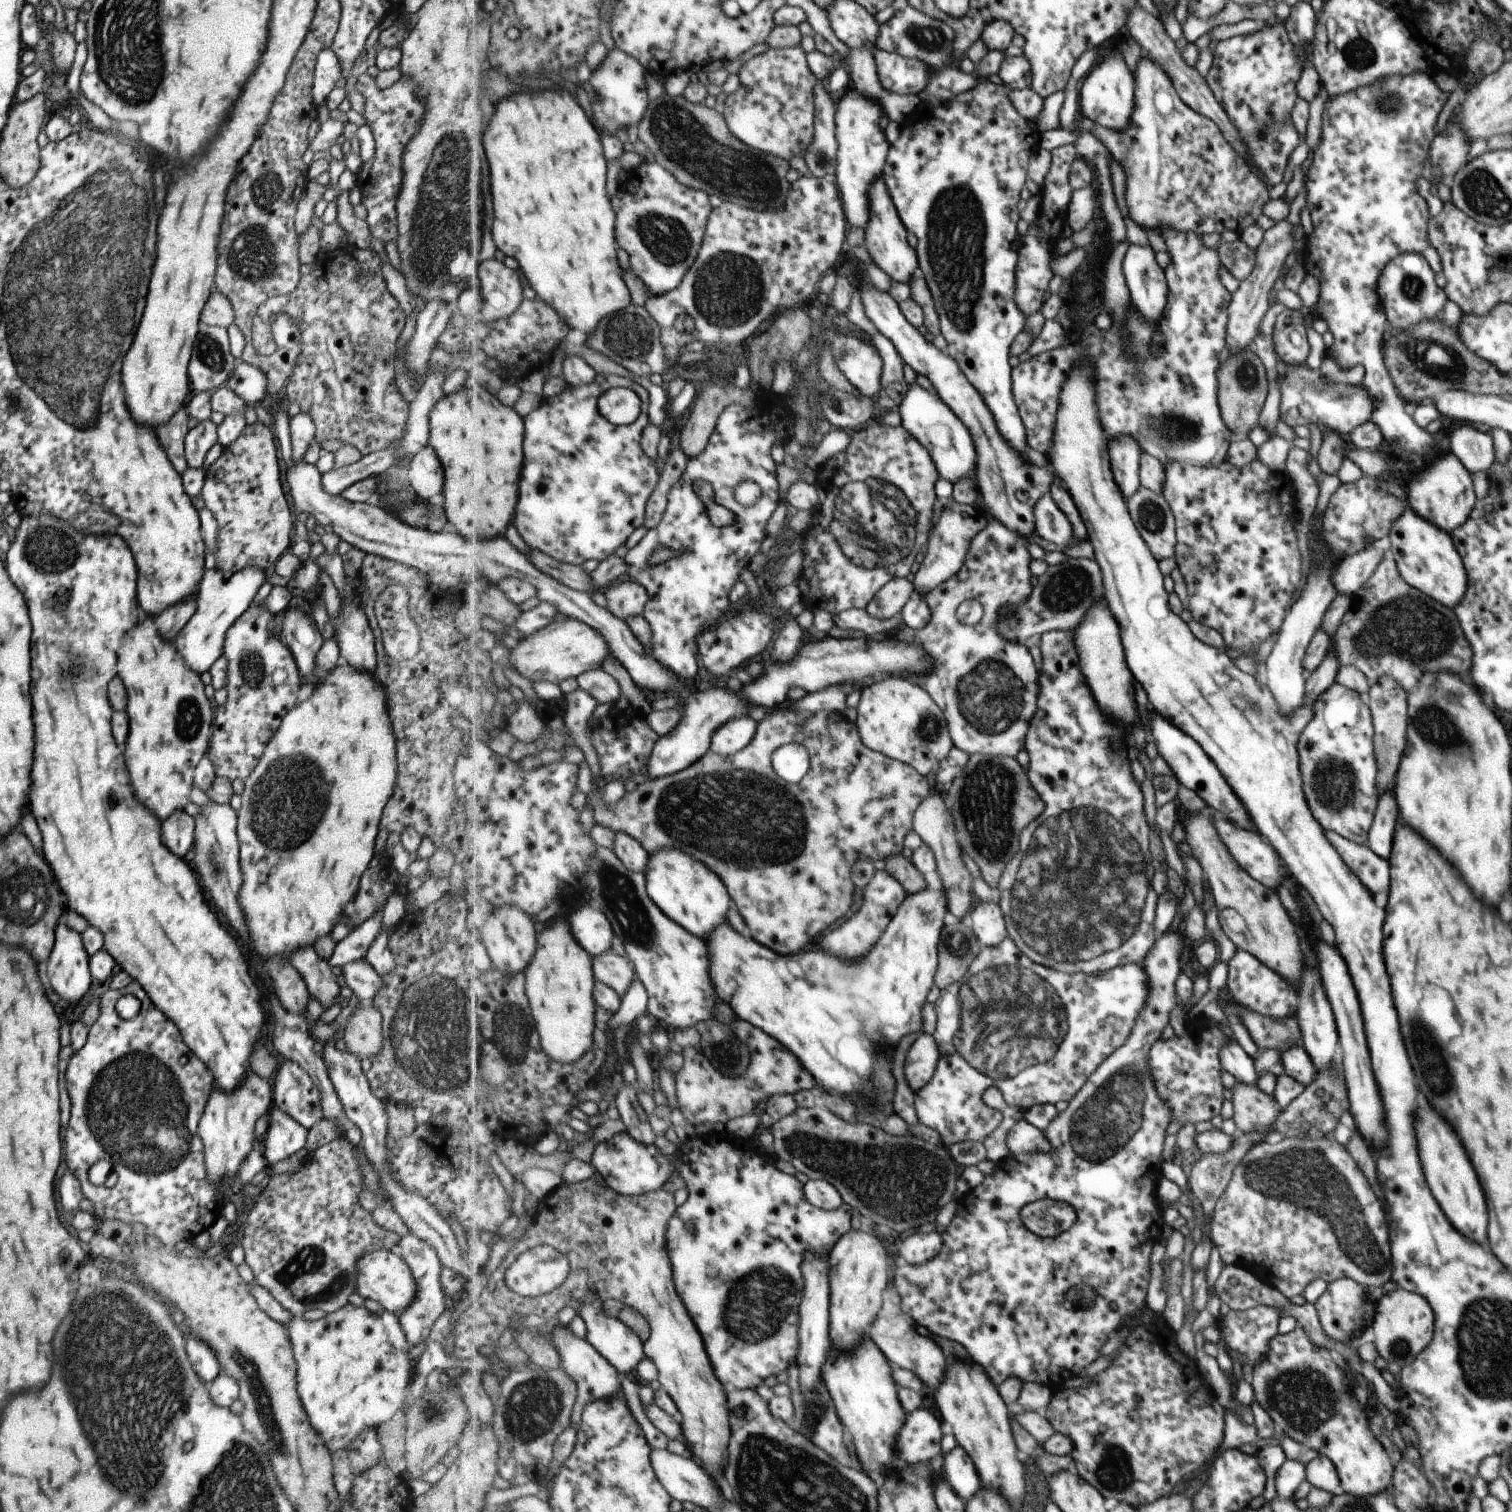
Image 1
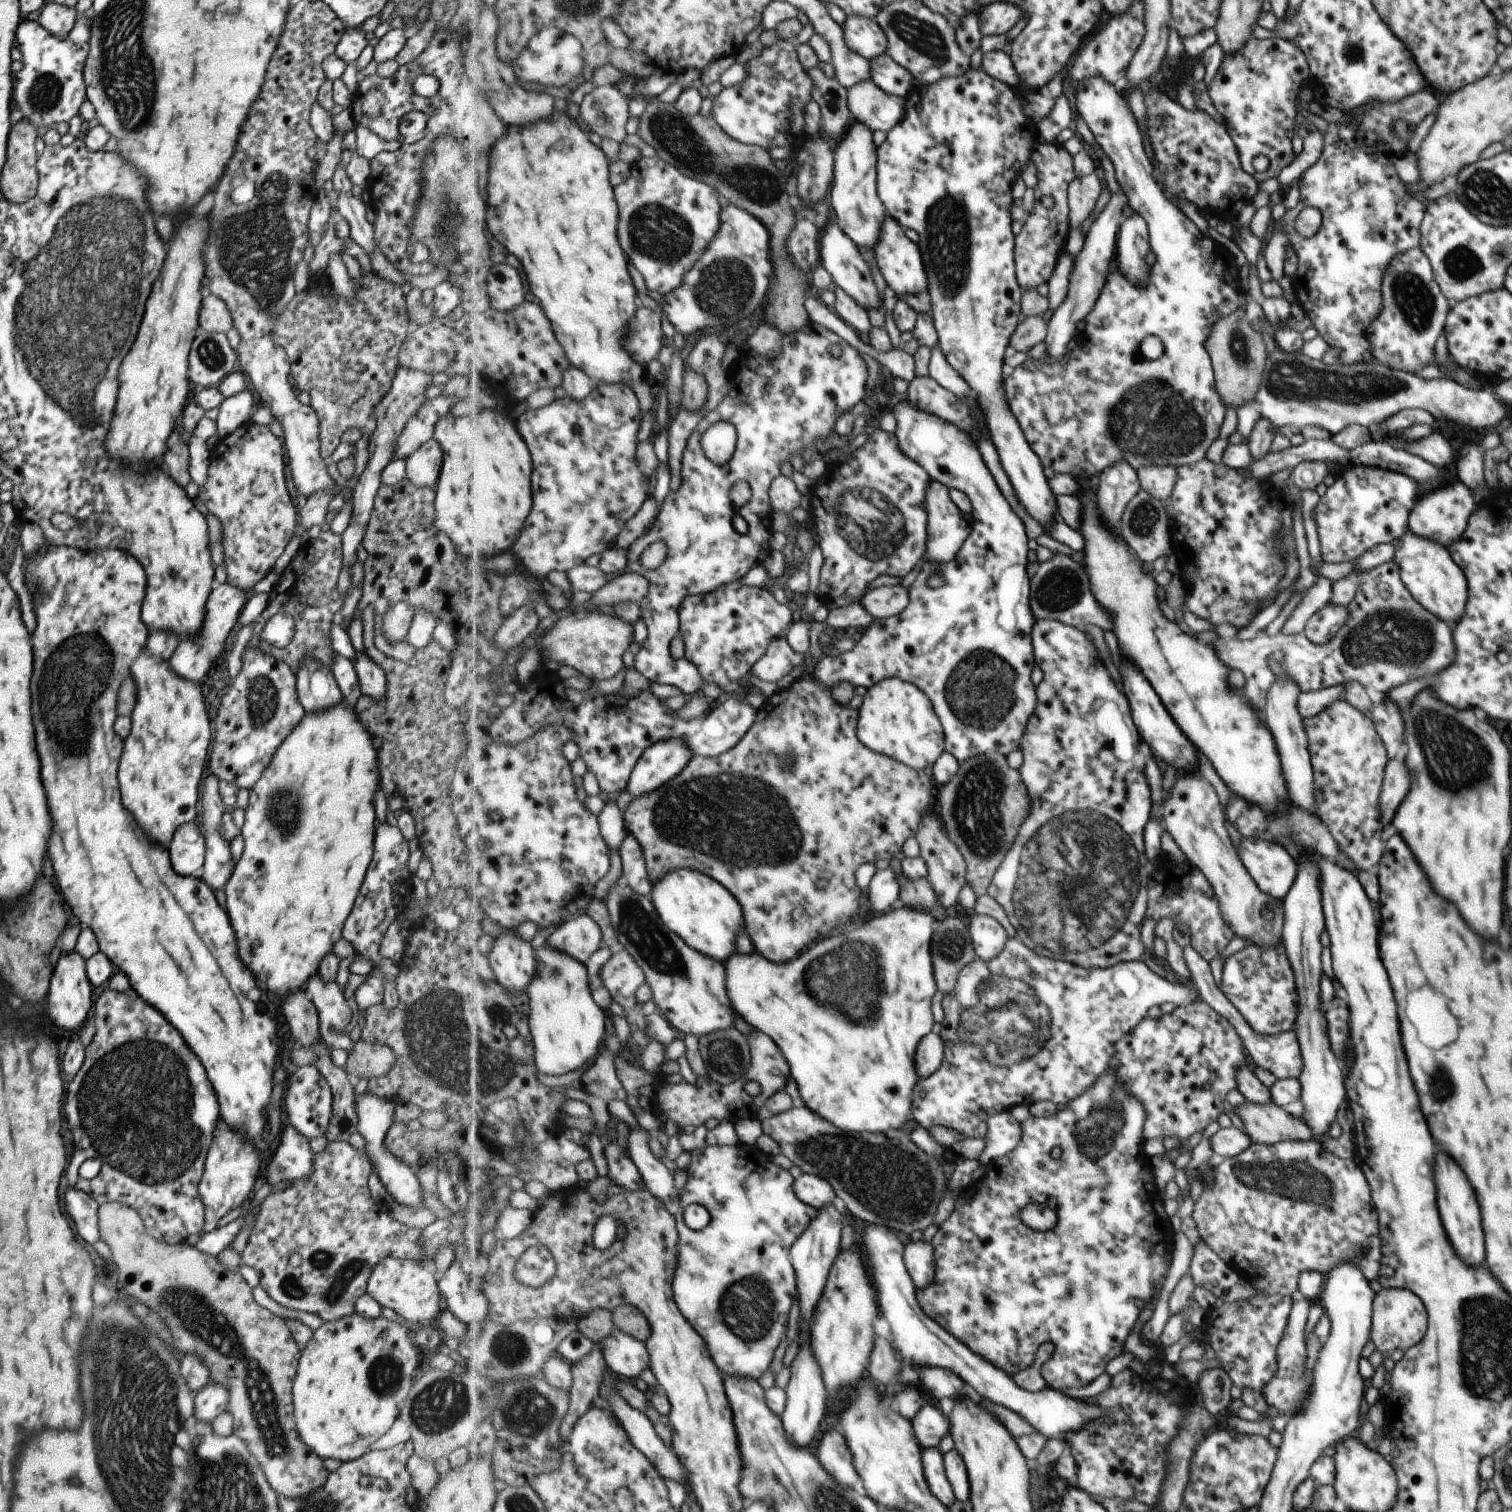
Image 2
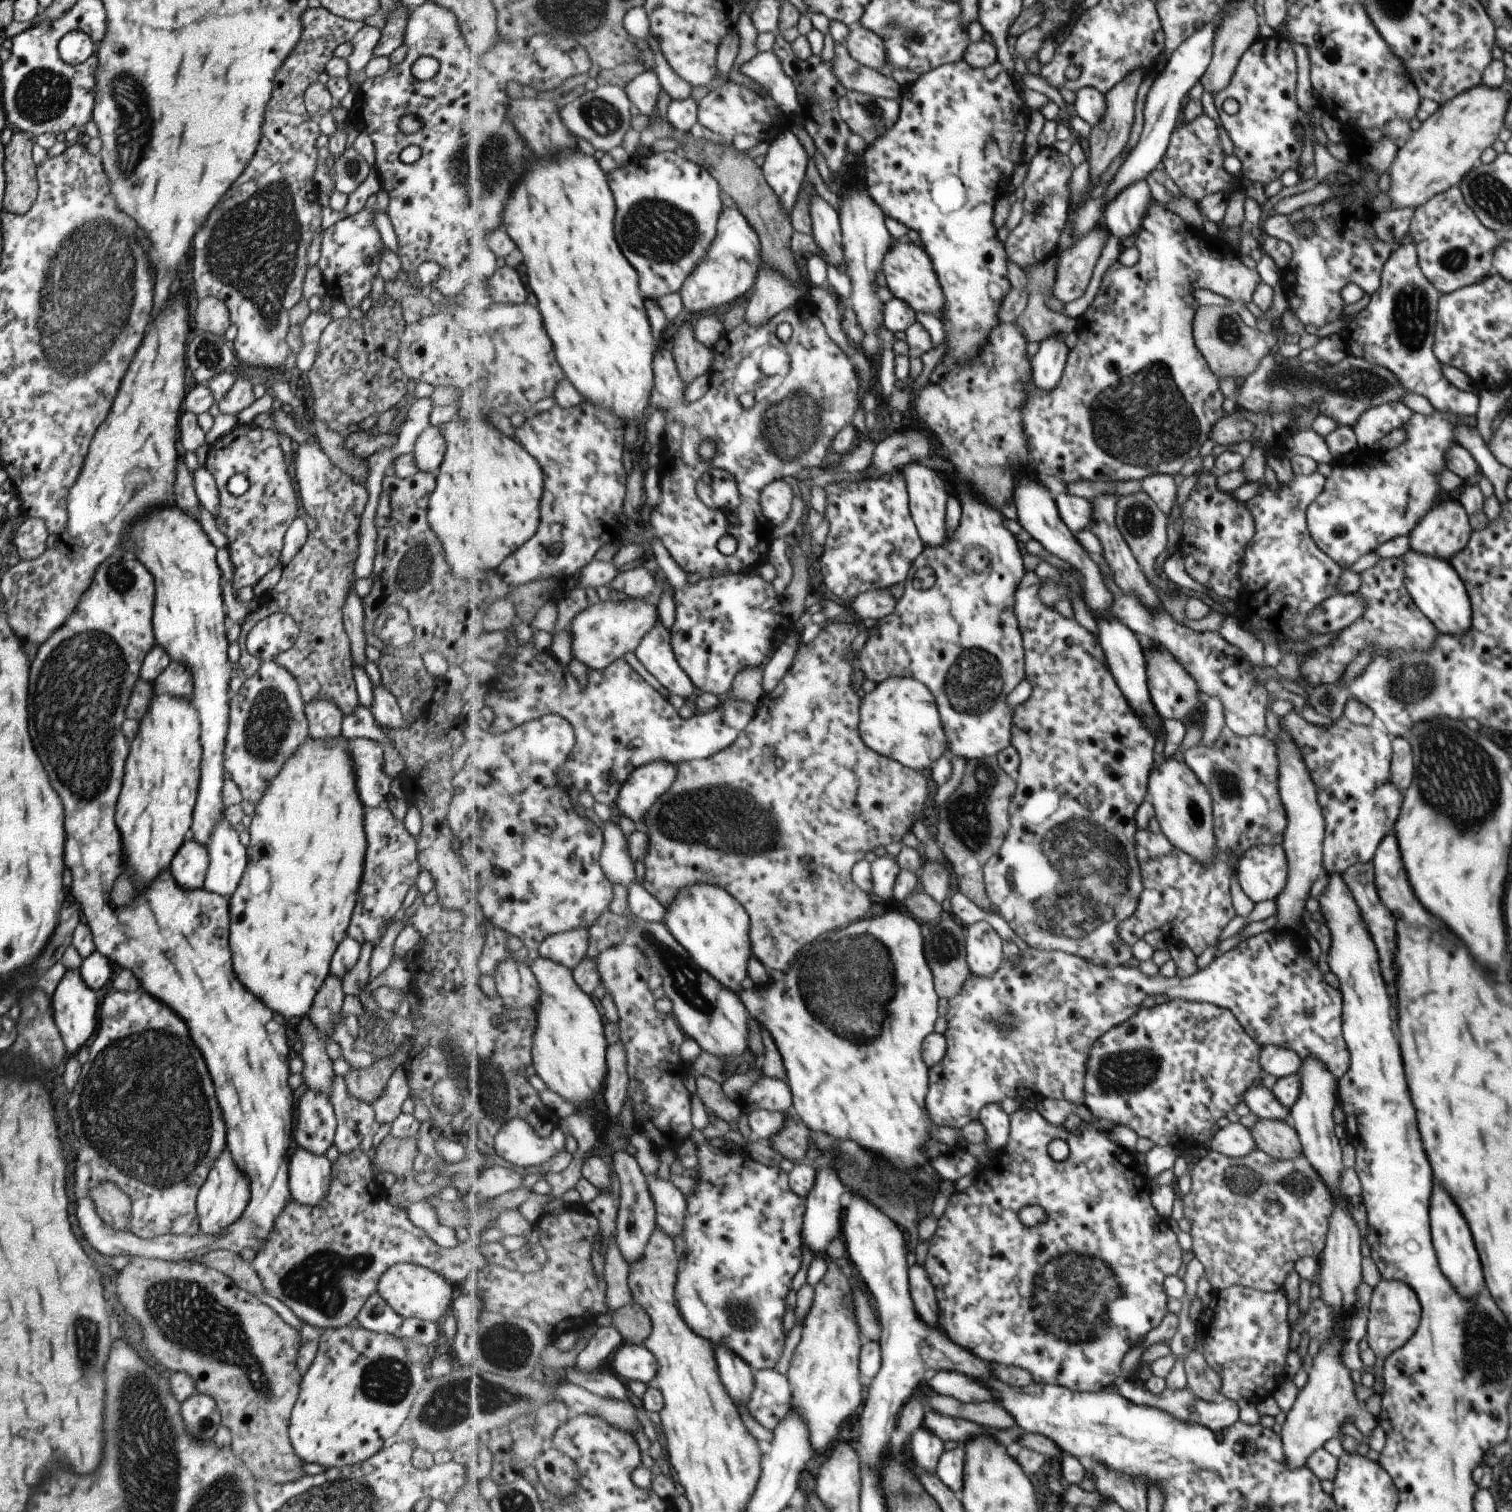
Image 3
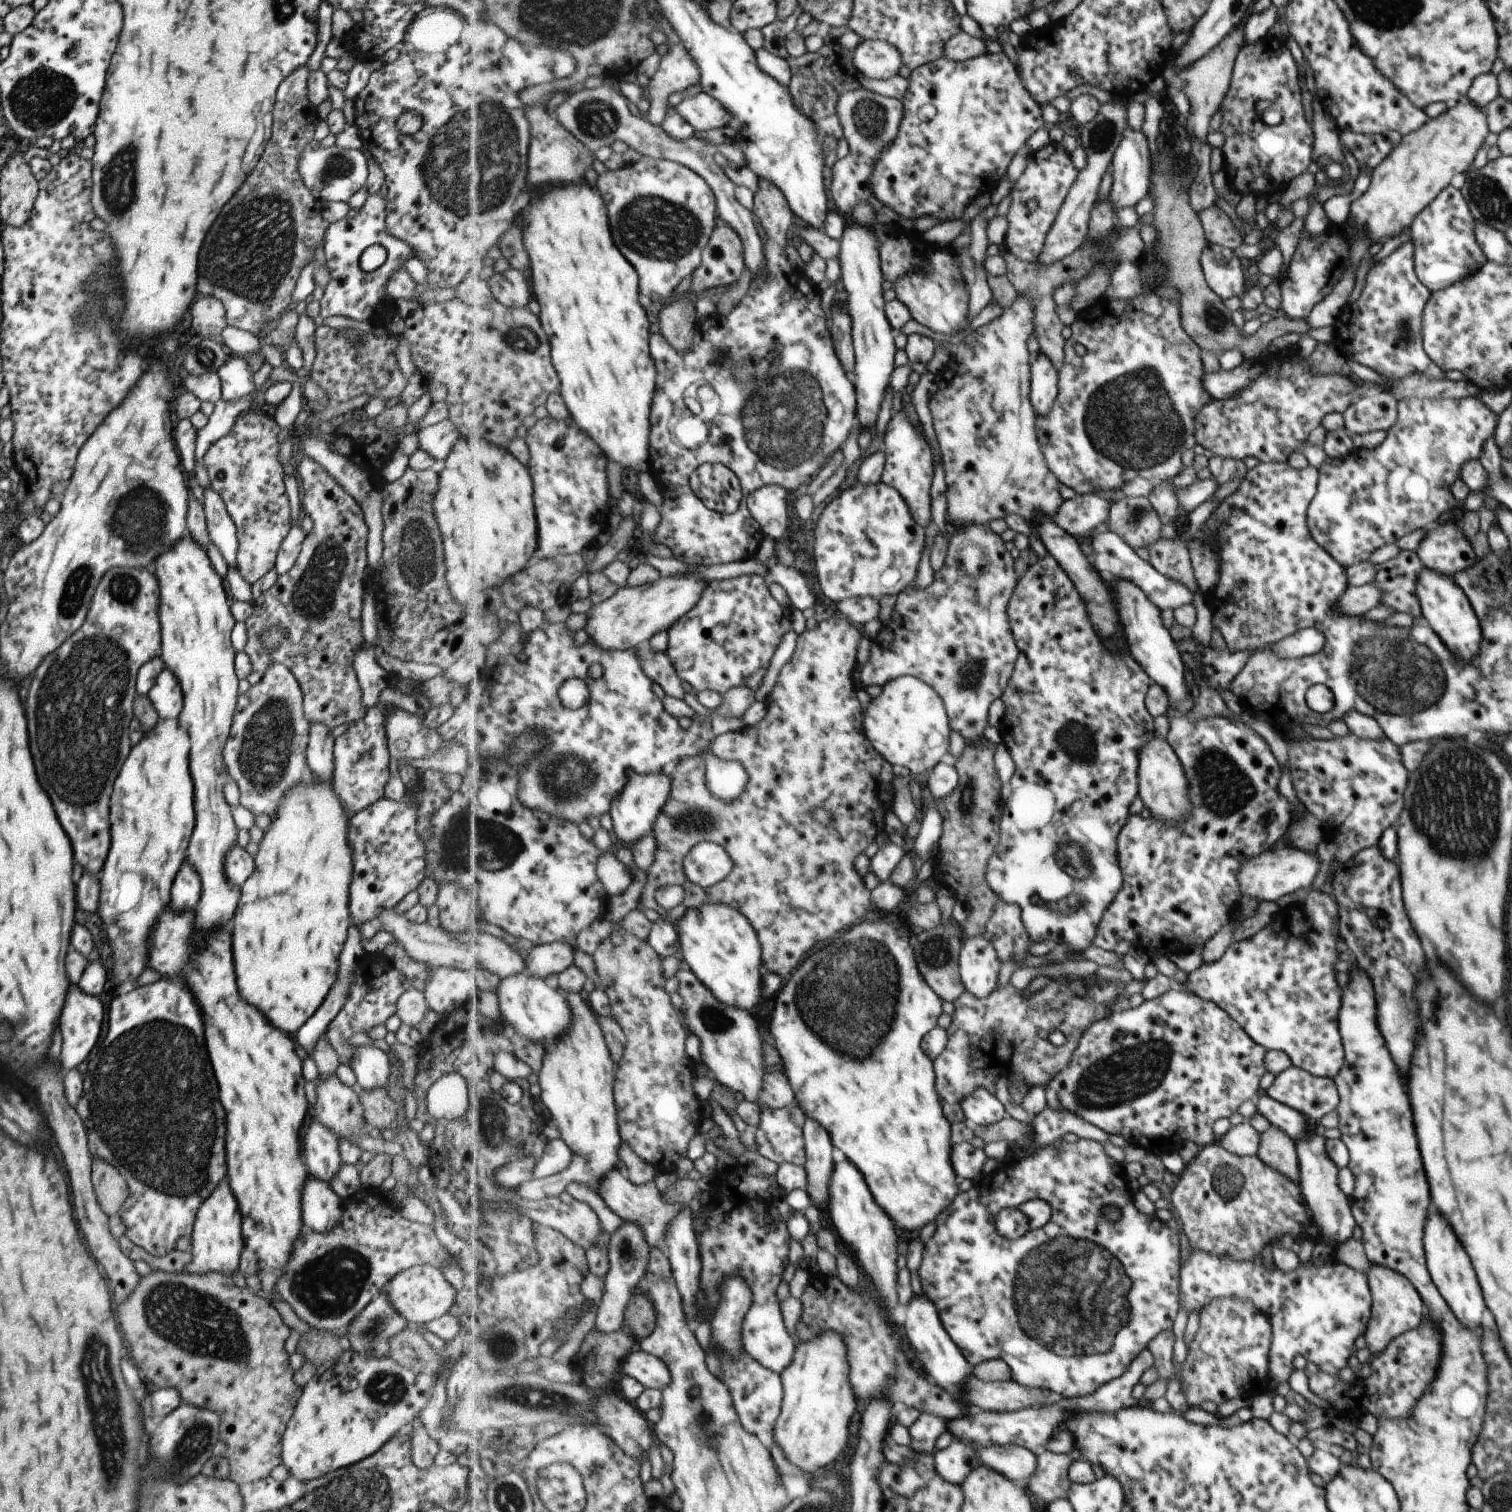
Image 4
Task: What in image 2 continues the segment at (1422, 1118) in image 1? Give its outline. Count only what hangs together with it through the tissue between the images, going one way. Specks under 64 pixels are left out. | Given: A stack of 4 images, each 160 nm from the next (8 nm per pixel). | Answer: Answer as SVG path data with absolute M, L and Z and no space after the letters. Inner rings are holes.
M1437 1150L1437 1208L1441 1208L1441 1224L1445 1224L1445 1236L1449 1236L1455 1254L1467 1264L1479 1264L1485 1258L1479 1204L1465 1174L1443 1150Z

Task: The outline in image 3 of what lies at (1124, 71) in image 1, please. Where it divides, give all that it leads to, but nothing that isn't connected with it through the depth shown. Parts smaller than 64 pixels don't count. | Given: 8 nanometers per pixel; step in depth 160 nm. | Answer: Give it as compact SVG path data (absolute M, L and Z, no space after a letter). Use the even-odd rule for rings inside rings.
M1093 87L1076 92L1076 101L1073 105L1076 114L1090 127L1100 124L1101 120L1104 120L1105 112L1108 112L1108 98ZM1149 200L1149 212L1144 217L1143 226L1141 230L1137 232L1137 236L1134 236L1134 242L1130 242L1130 245L1134 245L1139 253L1138 262L1133 266L1133 268L1125 268L1124 265L1121 264L1113 264L1111 265L1105 274L1102 277L1102 282L1100 287L1098 288L1098 292L1093 300L1093 302L1088 306L1087 310L1084 314L1077 318L1077 328L1075 333L1077 334L1077 342L1076 345L1070 350L1070 355L1067 361L1067 368L1065 369L1063 378L1059 381L1059 384L1050 391L1046 391L1045 389L1039 388L1036 386L1036 382L1033 380L1033 372L1031 372L1031 379L1028 380L1028 398L1024 400L1024 408L1023 408L1023 420L1024 420L1024 429L1028 436L1028 448L1031 450L1031 462L1033 464L1033 468L1039 472L1039 474L1046 474L1051 476L1056 476L1060 478L1065 484L1075 483L1078 480L1082 481L1093 481L1093 482L1108 482L1111 481L1140 481L1144 479L1147 475L1152 475L1153 473L1165 473L1168 475L1175 475L1179 473L1181 470L1181 466L1183 466L1183 462L1187 462L1189 458L1195 458L1197 454L1199 454L1199 448L1201 448L1201 444L1203 442L1208 443L1209 433L1212 431L1212 426L1222 418L1221 416L1221 402L1223 402L1223 398L1221 398L1221 394L1219 394L1219 386L1217 386L1217 380L1215 380L1215 376L1213 376L1212 369L1208 367L1208 361L1204 359L1204 355L1200 352L1199 349L1193 345L1193 318L1195 318L1195 312L1197 312L1197 296L1193 296L1193 290L1201 288L1201 290L1209 290L1209 292L1213 292L1213 294L1219 294L1219 296L1223 296L1225 300L1229 300L1233 304L1246 304L1251 301L1252 292L1255 290L1255 287L1261 282L1261 278L1257 275L1257 271L1254 268L1245 267L1240 262L1240 256L1231 245L1225 243L1223 240L1220 240L1217 237L1208 237L1206 235L1198 234L1197 232L1191 232L1189 230L1185 230L1185 227L1182 223L1181 218L1173 214L1165 208L1165 205L1161 205L1154 200Z

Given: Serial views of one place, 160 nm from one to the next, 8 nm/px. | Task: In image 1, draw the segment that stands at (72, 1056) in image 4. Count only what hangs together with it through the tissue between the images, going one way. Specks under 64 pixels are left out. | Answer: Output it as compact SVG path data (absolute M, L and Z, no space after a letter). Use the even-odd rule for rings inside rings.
M63 914L54 928L54 943L47 955L47 978L60 999L75 1004L85 994L91 982L88 969L88 954L82 947L80 933L71 930L63 920Z

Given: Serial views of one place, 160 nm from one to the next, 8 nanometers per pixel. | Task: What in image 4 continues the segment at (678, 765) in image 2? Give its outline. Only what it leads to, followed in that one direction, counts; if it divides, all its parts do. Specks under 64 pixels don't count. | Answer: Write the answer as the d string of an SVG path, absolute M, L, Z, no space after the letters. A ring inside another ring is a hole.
M669 771L665 774L658 772L633 774L631 776L629 784L613 800L612 810L609 812L615 832L615 844L620 843L631 846L639 838L643 838L643 836L654 830L656 820L672 794L672 784L673 781Z

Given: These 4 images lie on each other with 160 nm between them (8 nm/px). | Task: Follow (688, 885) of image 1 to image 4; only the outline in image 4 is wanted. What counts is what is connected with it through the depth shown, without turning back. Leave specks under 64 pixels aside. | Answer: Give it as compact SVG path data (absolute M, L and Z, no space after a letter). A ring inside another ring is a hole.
M717 903L703 907L693 907L678 922L678 937L681 945L680 957L693 969L699 980L709 987L715 996L726 1005L749 1011L759 1017L759 1008L765 1002L761 994L763 976L763 948L756 928L751 921L736 908L728 904Z

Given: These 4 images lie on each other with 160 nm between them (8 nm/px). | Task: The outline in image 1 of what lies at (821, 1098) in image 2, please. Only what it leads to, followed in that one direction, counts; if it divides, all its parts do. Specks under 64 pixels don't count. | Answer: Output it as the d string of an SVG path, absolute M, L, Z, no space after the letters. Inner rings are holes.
M927 887L920 893L908 895L871 954L853 966L845 966L849 962L825 952L799 952L795 956L777 954L752 936L737 932L731 924L725 923L706 942L712 958L711 974L716 993L739 1018L776 1037L800 1057L823 1092L827 1089L839 1096L861 1095L869 1097L872 1104L876 1103L871 1078L879 1042L885 1040L883 1051L895 1050L905 1036L921 1032L923 1028L921 1012L936 984L936 972L940 966L939 940L945 928L945 914L950 911L948 904L948 894L943 888Z

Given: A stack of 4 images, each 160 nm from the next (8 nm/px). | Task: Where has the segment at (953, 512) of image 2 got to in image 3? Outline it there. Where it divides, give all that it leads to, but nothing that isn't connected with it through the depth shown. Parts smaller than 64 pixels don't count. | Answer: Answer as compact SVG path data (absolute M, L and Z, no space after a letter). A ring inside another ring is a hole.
M920 462L904 466L901 473L906 476L910 494L910 509L926 546L933 548L943 546L948 542L946 516L948 513L948 498L950 497L950 492L945 486L945 480L941 478L941 474L937 470L922 465Z

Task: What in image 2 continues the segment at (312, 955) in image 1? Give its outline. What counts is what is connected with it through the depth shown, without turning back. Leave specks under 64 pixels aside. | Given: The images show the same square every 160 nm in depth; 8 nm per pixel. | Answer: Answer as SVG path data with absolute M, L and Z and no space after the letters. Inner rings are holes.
M311 975L303 990L311 994L311 1002L318 1012L318 1033L330 1049L350 1051L352 1041L343 1030L351 1020L351 1003L343 999L342 991L333 981L324 981L319 975Z

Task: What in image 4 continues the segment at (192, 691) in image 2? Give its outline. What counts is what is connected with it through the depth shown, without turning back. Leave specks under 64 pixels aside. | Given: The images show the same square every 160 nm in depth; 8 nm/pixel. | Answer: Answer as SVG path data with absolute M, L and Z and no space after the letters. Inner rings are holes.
M159 720L151 732L133 745L123 768L115 780L115 788L109 802L111 844L101 870L99 882L99 918L105 926L107 940L113 952L113 976L115 982L127 982L141 974L145 968L147 946L145 938L157 920L161 908L169 900L171 880L177 874L179 864L185 858L187 840L193 828L193 784L189 778L189 740L185 728L177 720Z

